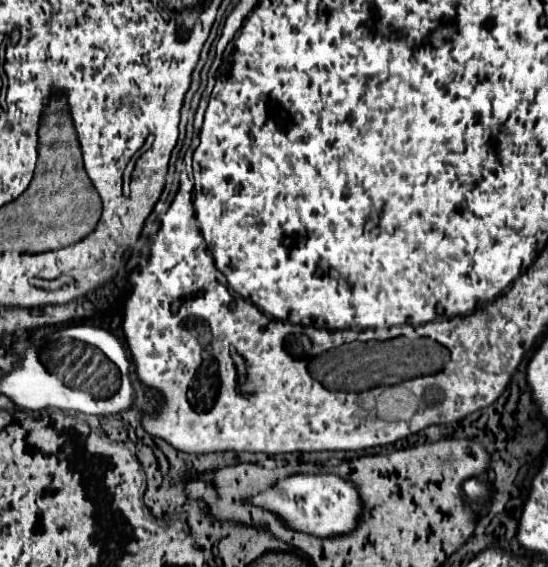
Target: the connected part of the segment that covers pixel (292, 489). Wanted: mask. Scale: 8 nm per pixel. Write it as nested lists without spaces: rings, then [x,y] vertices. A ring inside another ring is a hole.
[[[293,475],[283,479],[277,487],[263,491],[255,497],[257,505],[265,505],[275,511],[289,527],[319,537],[339,535],[351,531],[355,519],[361,513],[361,499],[355,485],[335,475]]]

